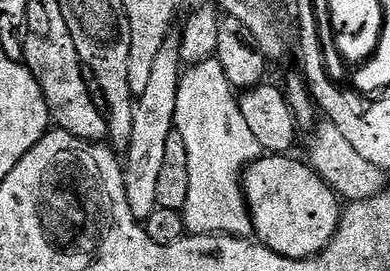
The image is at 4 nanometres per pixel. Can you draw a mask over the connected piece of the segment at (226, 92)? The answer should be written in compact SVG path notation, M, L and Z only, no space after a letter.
M216 60L191 65L180 80L174 129L177 134L184 136L184 148L188 148L188 200L184 217L190 234L231 234L233 238L250 238L254 234L242 180L247 166L263 157L264 151L260 144L256 144L256 136L252 136L244 120L244 112L240 112L238 100L235 87L230 85L224 68Z

